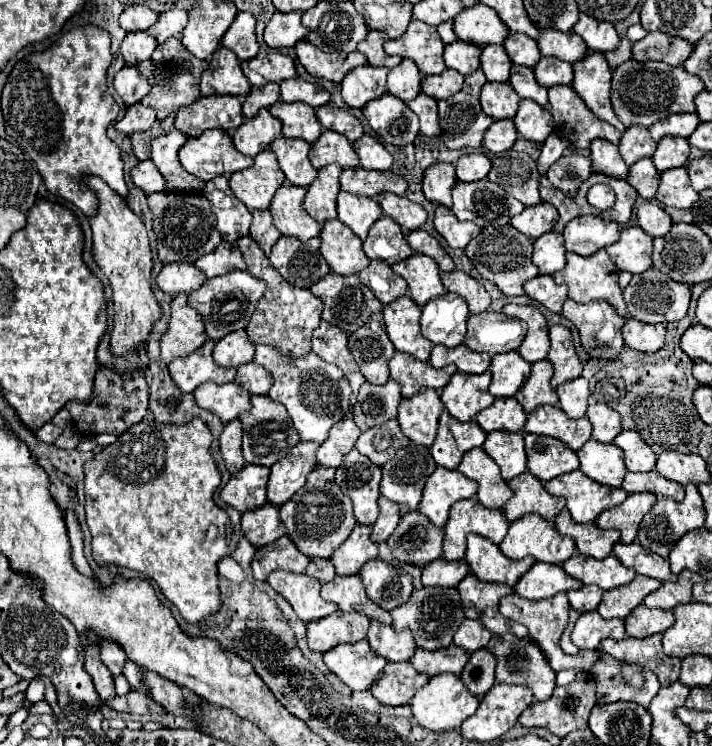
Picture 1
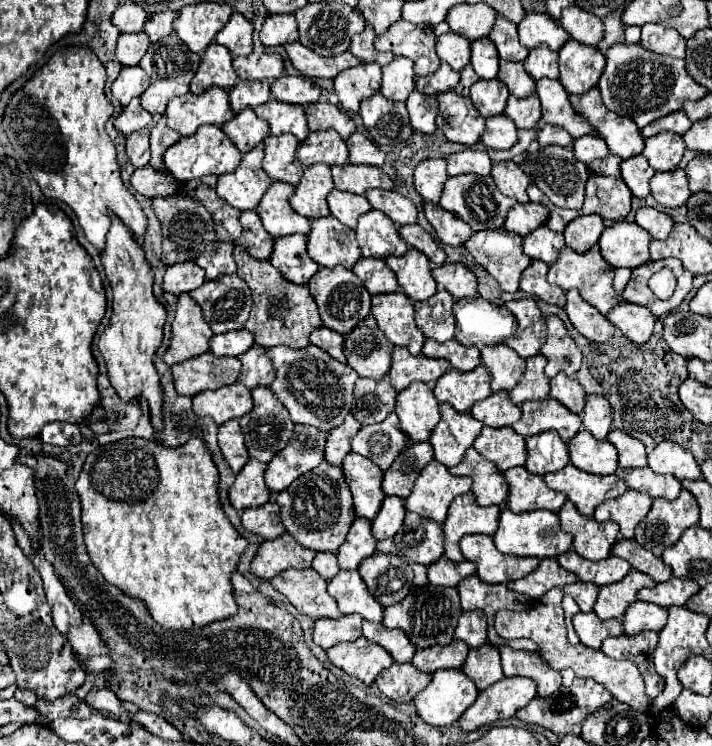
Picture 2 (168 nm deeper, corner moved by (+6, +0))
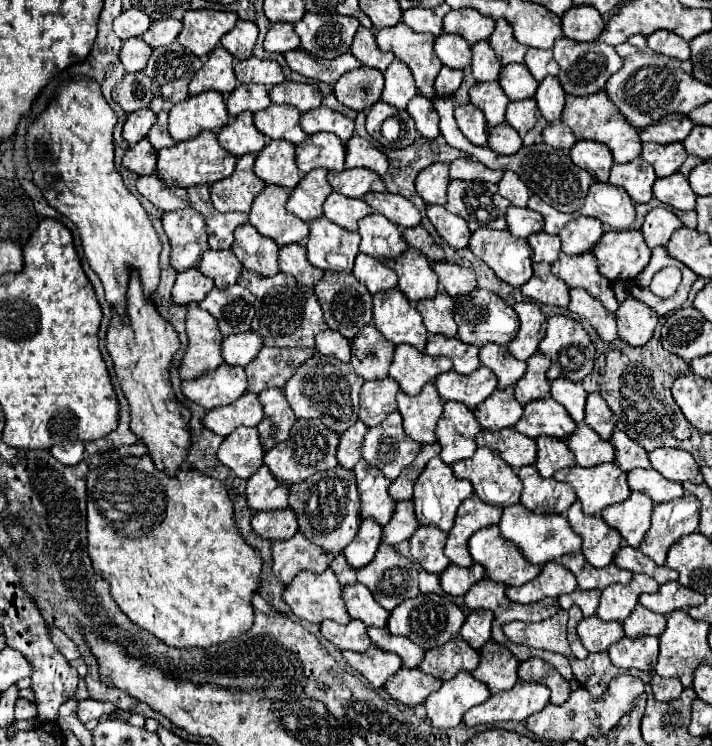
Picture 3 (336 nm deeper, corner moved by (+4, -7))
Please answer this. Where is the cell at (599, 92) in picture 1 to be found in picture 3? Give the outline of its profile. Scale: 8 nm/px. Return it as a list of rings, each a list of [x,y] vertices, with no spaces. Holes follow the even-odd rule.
[[[562,37],[562,39],[556,39],[552,51],[554,51],[554,59],[560,65],[558,81],[560,81],[562,89],[570,95],[592,95],[592,93],[602,91],[606,81],[622,67],[622,59],[614,51],[614,47],[600,43],[600,41],[578,43],[578,41]]]

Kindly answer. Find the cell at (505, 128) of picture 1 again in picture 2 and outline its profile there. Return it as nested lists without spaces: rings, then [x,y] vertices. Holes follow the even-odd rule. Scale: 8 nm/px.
[[[500,114],[500,116],[492,116],[486,120],[486,130],[482,134],[482,144],[486,148],[492,148],[492,150],[508,150],[514,146],[516,142],[516,126],[514,122]]]

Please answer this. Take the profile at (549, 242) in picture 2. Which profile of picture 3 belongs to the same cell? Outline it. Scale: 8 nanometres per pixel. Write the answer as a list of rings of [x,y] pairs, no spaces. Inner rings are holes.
[[[544,231],[534,233],[528,237],[528,243],[532,247],[532,261],[540,263],[554,263],[560,253],[560,237],[558,235],[548,235]]]

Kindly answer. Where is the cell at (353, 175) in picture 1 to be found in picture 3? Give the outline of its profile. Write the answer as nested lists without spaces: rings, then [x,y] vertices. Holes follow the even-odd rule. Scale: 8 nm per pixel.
[[[344,169],[340,173],[330,171],[328,183],[334,191],[346,197],[364,197],[370,191],[386,191],[382,177],[370,169]]]

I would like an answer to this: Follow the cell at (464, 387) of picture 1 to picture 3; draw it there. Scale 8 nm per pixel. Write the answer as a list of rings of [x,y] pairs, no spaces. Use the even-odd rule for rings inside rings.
[[[478,367],[470,375],[446,371],[436,377],[436,387],[444,401],[460,401],[470,409],[484,401],[496,389],[496,383],[498,379],[488,367]]]

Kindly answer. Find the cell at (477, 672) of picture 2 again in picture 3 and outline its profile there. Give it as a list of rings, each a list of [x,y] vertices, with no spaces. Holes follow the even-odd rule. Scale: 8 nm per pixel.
[[[490,639],[480,649],[480,665],[472,671],[472,675],[486,683],[490,693],[494,695],[510,689],[520,679],[518,665],[518,659],[510,653],[508,647]]]

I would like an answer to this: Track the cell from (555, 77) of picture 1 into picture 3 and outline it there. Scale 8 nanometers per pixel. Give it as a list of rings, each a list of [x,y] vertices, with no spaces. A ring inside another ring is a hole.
[[[528,49],[524,63],[536,81],[542,81],[546,75],[558,75],[558,63],[552,57],[552,49]]]

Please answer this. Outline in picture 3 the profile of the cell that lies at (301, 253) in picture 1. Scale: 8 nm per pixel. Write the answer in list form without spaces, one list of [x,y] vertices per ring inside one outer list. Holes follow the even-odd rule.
[[[292,243],[292,245],[284,245],[280,249],[280,257],[278,257],[278,265],[282,273],[290,273],[296,277],[298,283],[304,283],[308,287],[314,287],[320,279],[322,273],[320,269],[312,267],[306,259],[306,247],[300,243]]]

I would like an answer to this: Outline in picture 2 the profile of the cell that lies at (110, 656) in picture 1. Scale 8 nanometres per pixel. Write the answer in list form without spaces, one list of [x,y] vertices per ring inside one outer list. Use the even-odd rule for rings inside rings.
[[[86,620],[84,626],[72,628],[68,634],[70,644],[74,646],[74,650],[82,656],[102,656],[108,654],[108,646],[102,642],[100,634],[94,632],[94,626]]]

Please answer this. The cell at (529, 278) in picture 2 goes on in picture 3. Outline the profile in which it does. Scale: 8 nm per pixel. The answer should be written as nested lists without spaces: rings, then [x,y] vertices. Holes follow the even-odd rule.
[[[534,263],[534,275],[520,289],[524,297],[540,301],[544,305],[566,307],[570,301],[568,285],[560,277],[552,275],[550,263]]]

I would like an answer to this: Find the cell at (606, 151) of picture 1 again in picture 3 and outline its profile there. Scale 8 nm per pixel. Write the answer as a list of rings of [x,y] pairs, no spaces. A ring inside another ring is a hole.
[[[576,141],[570,149],[570,157],[574,165],[592,173],[596,181],[606,181],[610,175],[610,167],[614,163],[608,147],[596,141]]]

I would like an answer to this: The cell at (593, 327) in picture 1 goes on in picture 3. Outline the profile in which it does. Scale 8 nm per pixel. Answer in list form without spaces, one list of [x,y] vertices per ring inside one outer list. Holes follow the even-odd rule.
[[[570,289],[570,311],[576,313],[576,317],[586,319],[600,335],[602,341],[610,343],[618,337],[616,331],[616,317],[606,311],[592,295],[588,295],[584,289]]]

